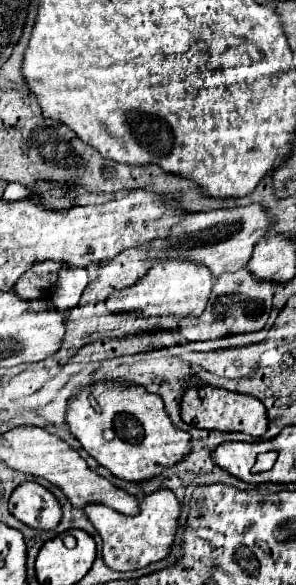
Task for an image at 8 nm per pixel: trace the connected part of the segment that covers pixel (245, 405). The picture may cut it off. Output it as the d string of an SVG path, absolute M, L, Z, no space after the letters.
M192 379L190 389L184 393L182 403L182 421L208 431L242 431L254 437L262 437L268 429L268 413L260 399L240 395L234 391L224 391L216 387L196 387L196 379Z

